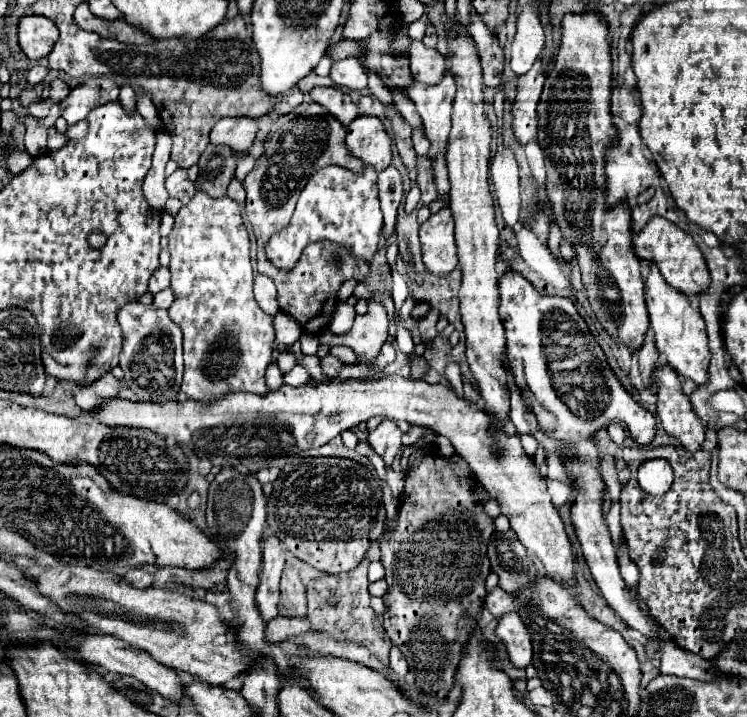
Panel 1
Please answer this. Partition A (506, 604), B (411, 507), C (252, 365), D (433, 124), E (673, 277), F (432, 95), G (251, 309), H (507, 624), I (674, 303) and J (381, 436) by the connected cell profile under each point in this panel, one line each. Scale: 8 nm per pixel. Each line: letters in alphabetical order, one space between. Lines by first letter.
A
B
C G
D F
E
H
I
J

